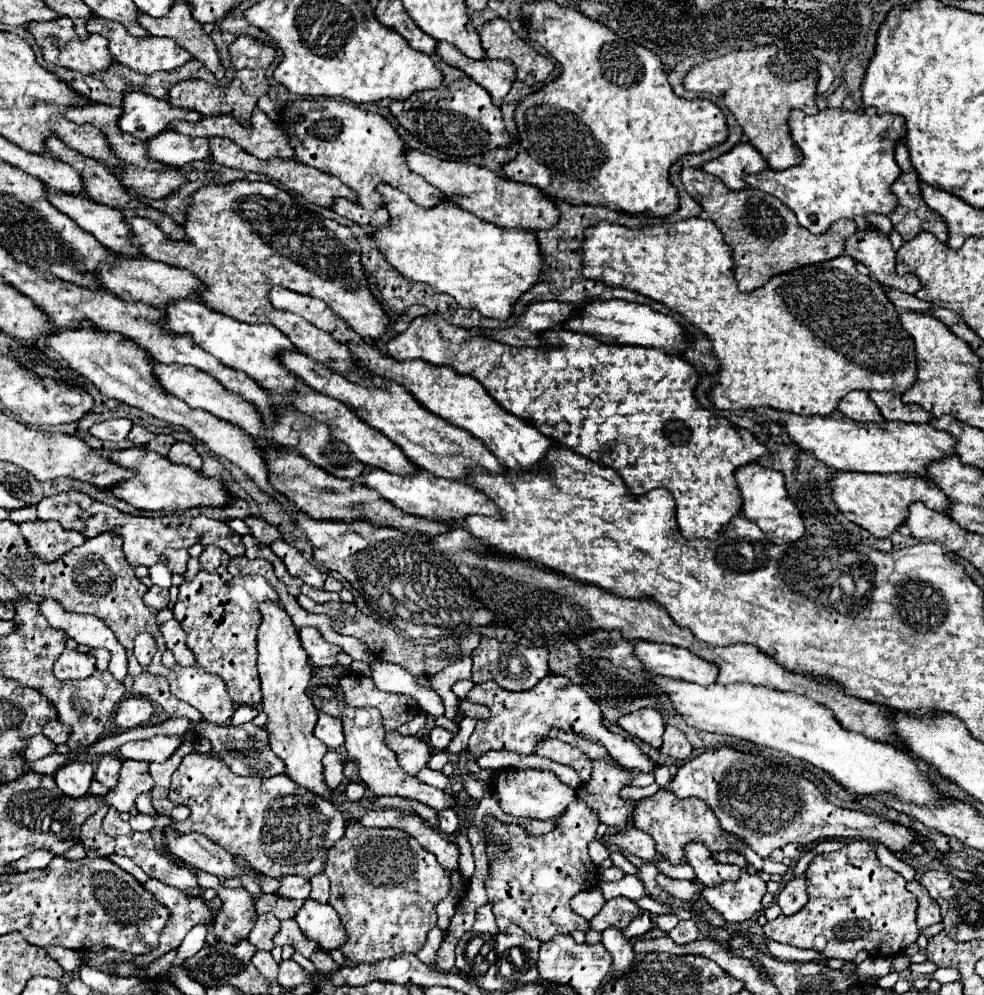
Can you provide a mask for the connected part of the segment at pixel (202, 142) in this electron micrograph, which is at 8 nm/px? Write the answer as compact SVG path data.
M172 130L160 132L160 136L152 136L146 146L148 158L158 160L166 166L184 166L194 160L210 160L208 138L192 138Z

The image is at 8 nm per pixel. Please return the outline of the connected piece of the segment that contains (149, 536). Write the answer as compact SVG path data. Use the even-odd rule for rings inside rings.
M68 490L56 496L48 496L38 504L38 518L40 520L58 520L66 530L76 530L84 534L86 538L94 538L100 532L114 532L124 540L124 556L128 564L132 566L154 566L158 564L158 558L162 556L164 550L168 548L190 548L194 544L214 544L222 548L228 556L242 556L244 554L244 544L240 542L240 534L230 530L224 522L206 518L206 516L196 516L196 518L186 518L186 516L156 516L156 518L142 518L142 516L130 516L120 512L118 508L106 506L78 490Z

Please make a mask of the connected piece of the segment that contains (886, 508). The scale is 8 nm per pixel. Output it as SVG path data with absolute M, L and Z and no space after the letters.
M834 472L828 480L828 488L832 492L832 500L836 508L854 524L866 528L870 534L878 538L890 536L896 526L900 526L906 518L906 508L912 502L924 502L928 508L944 512L948 508L948 498L936 488L932 482L920 476L884 476L884 474L862 474L862 472Z

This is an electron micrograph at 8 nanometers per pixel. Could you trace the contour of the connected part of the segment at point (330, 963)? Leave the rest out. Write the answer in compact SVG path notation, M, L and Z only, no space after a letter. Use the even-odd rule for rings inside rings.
M318 950L318 952L312 956L312 962L314 962L314 966L316 966L320 972L334 972L334 970L340 968L340 964L336 964L336 962L328 956L328 952L324 952L324 950Z

